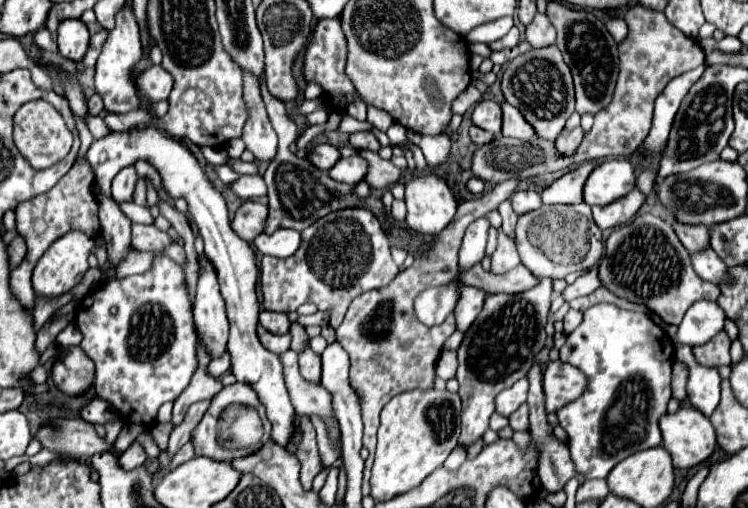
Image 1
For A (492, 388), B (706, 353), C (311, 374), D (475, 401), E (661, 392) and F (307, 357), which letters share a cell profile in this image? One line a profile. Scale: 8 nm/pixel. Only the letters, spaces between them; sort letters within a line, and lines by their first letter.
A D
B
C F
E

